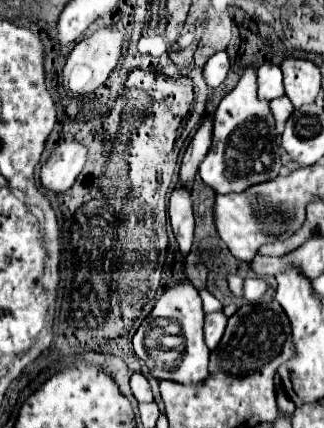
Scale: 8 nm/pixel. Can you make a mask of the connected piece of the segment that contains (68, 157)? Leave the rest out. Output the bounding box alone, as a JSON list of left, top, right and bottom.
[39,141,87,195]

